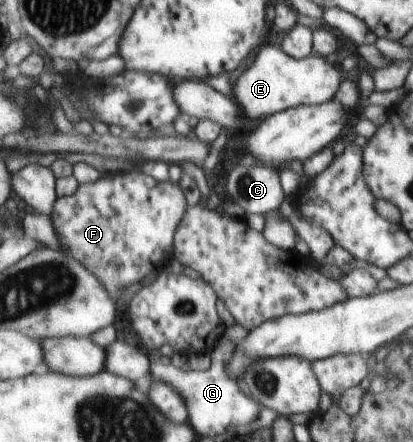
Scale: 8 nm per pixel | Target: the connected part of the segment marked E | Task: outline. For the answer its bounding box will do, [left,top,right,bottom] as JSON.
[230,45,352,129]

